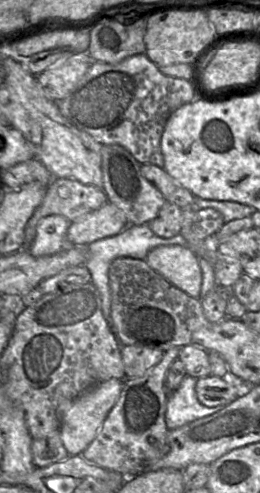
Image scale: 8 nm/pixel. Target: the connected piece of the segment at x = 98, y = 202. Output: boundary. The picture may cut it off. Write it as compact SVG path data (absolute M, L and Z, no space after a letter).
M54 178L42 203L25 227L24 248L33 243L40 219L49 215L61 215L72 222L99 209L107 202L103 188L82 184L70 178Z

